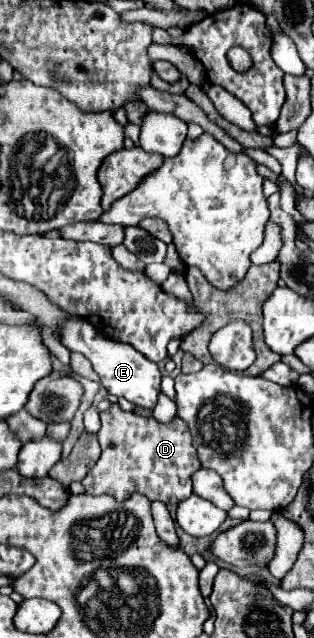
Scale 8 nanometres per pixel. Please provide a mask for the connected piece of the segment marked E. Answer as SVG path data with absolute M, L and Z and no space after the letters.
M68 320L62 328L62 338L64 338L64 346L72 352L82 352L94 366L94 370L98 372L102 386L114 394L114 396L122 396L130 402L134 402L136 406L144 406L144 408L154 408L156 406L156 398L160 394L160 370L154 362L148 362L138 350L132 350L132 346L124 344L124 342L116 342L110 338L104 338L100 334L98 328L94 328L90 322L82 322L82 320Z

